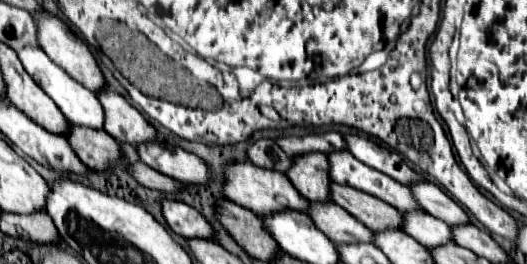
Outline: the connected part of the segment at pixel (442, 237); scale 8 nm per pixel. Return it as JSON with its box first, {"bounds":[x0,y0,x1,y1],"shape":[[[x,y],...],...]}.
{"bounds":[405,212,453,248],"shape":[[[407,212],[405,216],[405,232],[419,240],[419,244],[427,248],[437,248],[447,242],[453,242],[453,228],[431,214],[425,212]]]}

